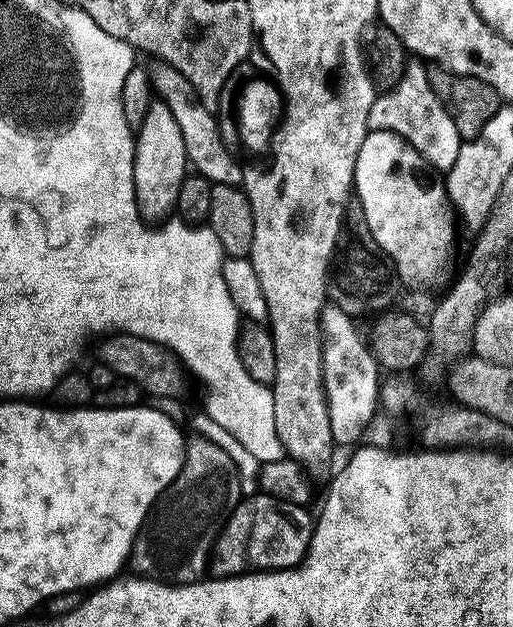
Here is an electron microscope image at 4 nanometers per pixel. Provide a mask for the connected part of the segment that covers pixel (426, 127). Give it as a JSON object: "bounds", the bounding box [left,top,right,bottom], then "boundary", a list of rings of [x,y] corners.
{"bounds":[367,60,461,172],"boundary":[[[419,60],[411,61],[415,62],[408,61],[402,67],[394,86],[376,97],[369,108],[367,129],[392,130],[394,134],[401,135],[405,141],[413,144],[413,148],[417,148],[417,152],[423,154],[424,159],[434,166],[436,171],[448,172],[457,160],[461,139],[450,112],[429,84],[427,66]]]}

